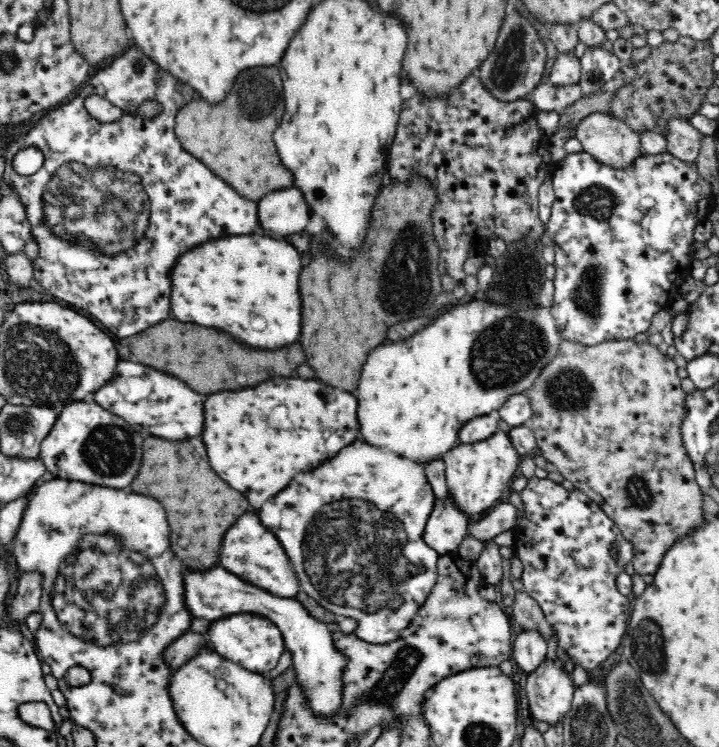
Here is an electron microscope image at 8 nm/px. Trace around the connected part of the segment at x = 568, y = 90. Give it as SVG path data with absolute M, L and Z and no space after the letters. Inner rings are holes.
M547 82L536 86L526 97L537 111L547 110L552 112L554 110L562 117L566 106L572 106L582 96L582 87L579 84L554 86Z

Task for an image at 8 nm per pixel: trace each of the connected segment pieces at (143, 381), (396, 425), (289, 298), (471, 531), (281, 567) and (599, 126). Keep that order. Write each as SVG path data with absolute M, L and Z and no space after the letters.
M120 362L118 372L114 372L114 378L110 384L102 386L94 400L114 412L116 416L124 418L128 424L138 426L138 432L150 432L146 436L160 436L168 440L180 440L180 438L192 438L202 434L202 422L204 422L204 410L202 404L206 396L192 392L182 380L162 374L150 366L142 366L136 362Z
M480 300L480 304L482 306L470 306L470 304L456 306L456 308L453 306L452 310L440 314L432 324L424 326L424 330L416 330L414 336L410 336L406 340L396 340L396 342L382 342L380 346L376 346L376 348L373 348L369 352L367 360L361 368L359 383L355 391L355 397L357 398L357 419L359 420L360 436L362 436L361 440L366 440L368 444L372 444L372 446L376 446L380 450L396 452L398 456L408 458L408 460L412 460L412 462L423 467L426 462L443 460L443 457L447 454L446 452L456 446L459 442L458 432L462 428L462 424L466 424L468 420L478 416L491 413L496 414L499 408L508 400L509 396L523 393L527 388L532 386L532 383L537 379L537 376L542 372L546 364L554 360L554 356L558 354L558 348L560 348L563 341L560 333L558 333L558 328L550 313L550 309L538 304L534 308L514 310L501 304L487 302L487 300Z
M259 233L246 236L226 236L200 244L184 252L172 268L172 294L170 310L173 318L182 322L196 322L208 328L220 328L232 332L240 343L256 349L274 349L289 346L300 338L302 322L302 302L298 278L302 272L300 252L282 240L272 240Z
M498 503L481 519L470 522L467 528L467 536L472 536L476 540L484 543L491 540L498 534L506 532L506 530L514 531L516 529L516 520L518 511L512 503Z
M248 510L248 514L242 514L236 520L236 524L226 532L226 538L222 544L220 566L224 566L232 574L238 574L242 580L246 580L258 588L264 588L266 592L272 592L276 596L294 598L300 592L300 584L296 580L296 574L290 566L290 560L288 560L282 544L278 544L278 538L272 532L268 532L262 526L262 522L258 520L258 516L252 514L250 510Z
M594 112L583 118L575 126L575 137L580 140L583 151L594 157L594 160L615 168L624 170L634 164L634 160L643 154L638 133L633 131L623 120L614 118L607 112Z

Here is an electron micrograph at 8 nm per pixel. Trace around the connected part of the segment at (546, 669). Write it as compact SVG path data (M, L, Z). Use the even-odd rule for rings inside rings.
M545 657L543 664L527 677L526 693L532 720L546 722L550 727L563 722L566 712L570 711L576 689L562 663L559 662L558 658L549 660Z

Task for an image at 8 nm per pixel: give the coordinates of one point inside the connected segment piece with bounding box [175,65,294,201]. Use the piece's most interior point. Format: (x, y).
(222, 137)

